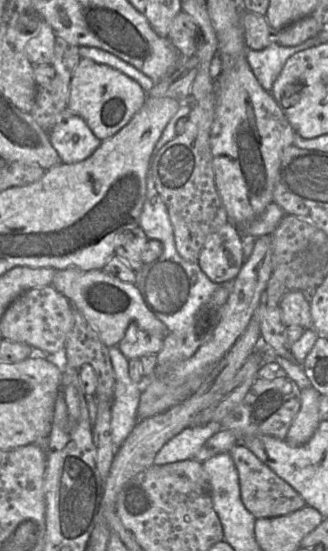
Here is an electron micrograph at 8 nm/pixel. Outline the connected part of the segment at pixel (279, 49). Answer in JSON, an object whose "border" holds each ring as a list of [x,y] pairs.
{"border":[[[307,41],[296,46],[282,46],[276,42],[262,50],[248,49],[247,61],[260,85],[264,90],[271,92],[287,59],[294,53],[309,48]]]}

